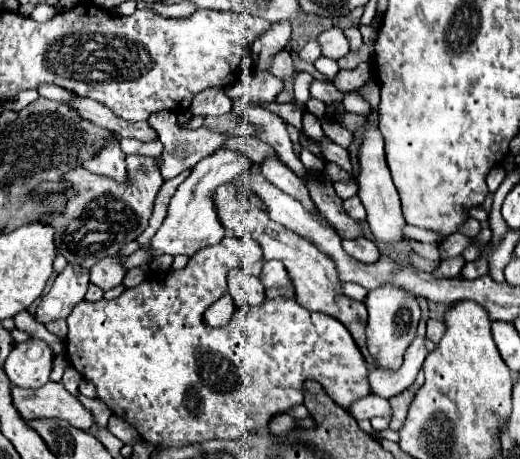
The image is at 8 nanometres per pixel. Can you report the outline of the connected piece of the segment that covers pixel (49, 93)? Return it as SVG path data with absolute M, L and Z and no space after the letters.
M44 85L44 87L38 87L38 93L46 99L52 99L52 101L58 101L58 103L68 103L70 97L74 97L74 93L66 91L66 89L60 89L56 85Z

